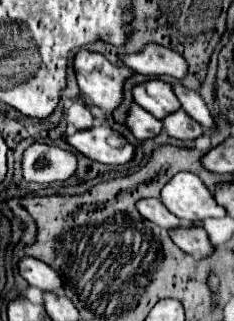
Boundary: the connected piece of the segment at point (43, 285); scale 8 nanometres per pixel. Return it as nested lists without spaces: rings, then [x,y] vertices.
[[[33,257],[21,259],[19,271],[27,279],[29,285],[39,287],[41,291],[57,291],[63,287],[61,275],[55,269],[51,269],[49,265],[45,265],[43,261],[37,261]]]

